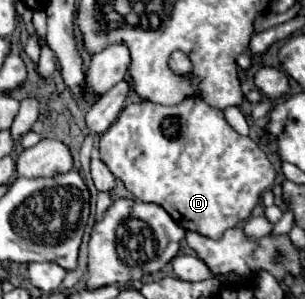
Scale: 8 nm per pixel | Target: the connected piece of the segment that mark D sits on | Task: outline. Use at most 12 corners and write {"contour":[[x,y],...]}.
{"contour":[[201,99],[131,103],[101,161],[219,239],[275,169]]}

